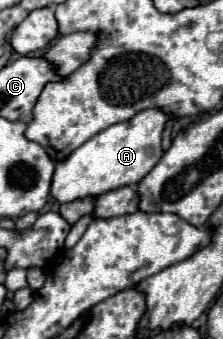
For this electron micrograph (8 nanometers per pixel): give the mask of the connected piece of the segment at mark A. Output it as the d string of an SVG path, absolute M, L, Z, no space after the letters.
M155 107L139 111L129 121L115 123L97 133L79 149L75 149L65 161L57 163L51 195L59 203L69 203L87 195L101 195L123 185L137 185L155 167L155 163L159 163L163 155L161 133L165 129L165 123L171 119L175 119L171 113Z

